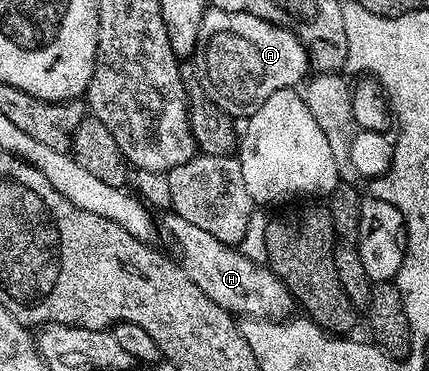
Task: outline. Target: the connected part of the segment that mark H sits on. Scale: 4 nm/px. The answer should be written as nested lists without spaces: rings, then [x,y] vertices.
[[[167,211],[163,221],[161,217],[161,229],[171,233],[175,240],[179,248],[177,260],[185,275],[189,275],[189,279],[193,279],[193,283],[197,283],[197,287],[226,313],[239,319],[281,322],[296,312],[297,302],[289,287],[266,264],[249,259],[242,251],[221,243],[221,239],[213,239],[209,231],[201,231],[201,227],[189,223],[189,219],[181,219],[174,211]]]

